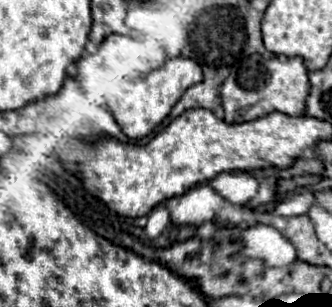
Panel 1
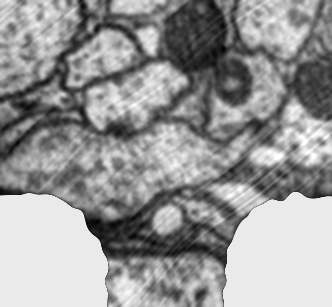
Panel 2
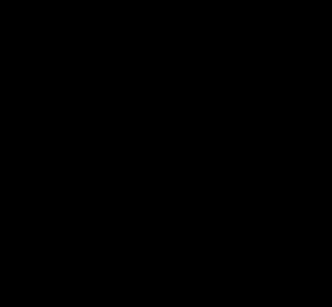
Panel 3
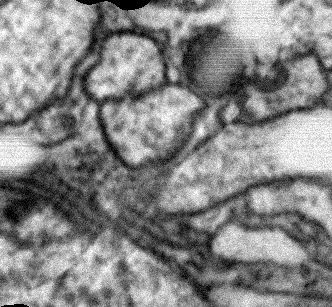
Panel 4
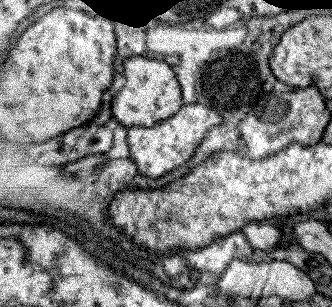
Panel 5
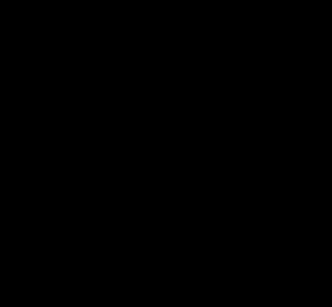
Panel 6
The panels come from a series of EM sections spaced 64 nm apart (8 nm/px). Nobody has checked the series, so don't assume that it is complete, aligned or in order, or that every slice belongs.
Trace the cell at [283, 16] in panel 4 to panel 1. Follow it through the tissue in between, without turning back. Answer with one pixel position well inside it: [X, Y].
[307, 21]

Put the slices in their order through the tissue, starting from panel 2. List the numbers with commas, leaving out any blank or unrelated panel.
2, 1, 5, 4

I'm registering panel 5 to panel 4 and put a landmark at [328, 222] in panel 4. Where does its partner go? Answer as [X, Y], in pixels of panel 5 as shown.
[331, 253]

